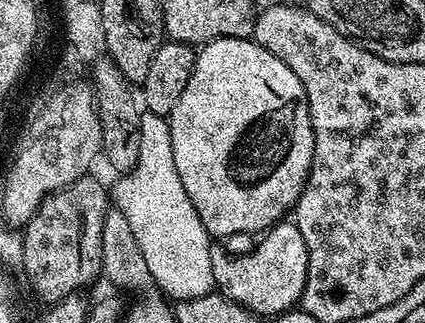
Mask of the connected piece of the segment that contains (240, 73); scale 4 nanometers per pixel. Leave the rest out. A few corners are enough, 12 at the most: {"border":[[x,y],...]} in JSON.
{"border":[[201,44],[168,116],[218,241],[293,212],[314,156],[300,77]]}

